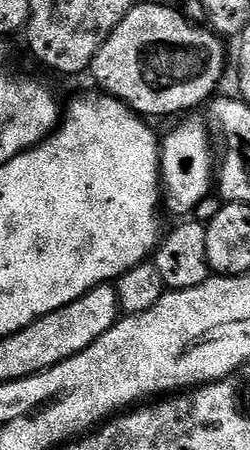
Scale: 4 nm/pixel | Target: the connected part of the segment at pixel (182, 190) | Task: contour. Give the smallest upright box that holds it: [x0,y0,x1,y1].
[160,123,214,217]

